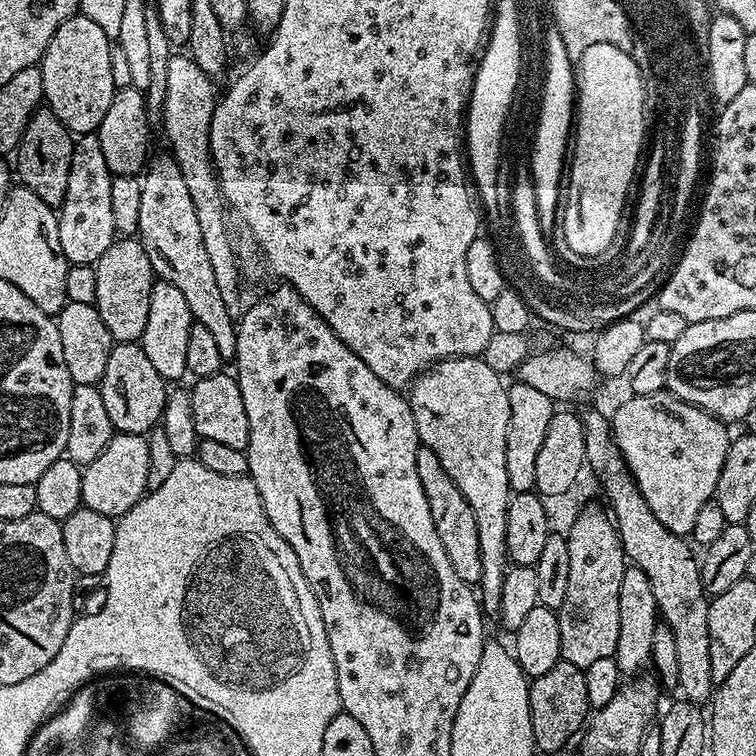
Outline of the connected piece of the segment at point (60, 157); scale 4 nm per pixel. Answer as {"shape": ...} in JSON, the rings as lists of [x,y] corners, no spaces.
{"shape":[[[47,106],[41,107],[30,118],[20,139],[20,147],[14,153],[14,159],[16,159],[14,168],[18,173],[19,183],[25,188],[34,190],[34,194],[38,194],[42,202],[53,206],[63,204],[66,188],[70,182],[73,143],[73,133],[69,132],[68,127],[60,121],[58,114],[54,114]]]}

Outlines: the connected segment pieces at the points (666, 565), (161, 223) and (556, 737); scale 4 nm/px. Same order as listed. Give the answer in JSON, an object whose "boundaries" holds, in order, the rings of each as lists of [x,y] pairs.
{"boundaries":[[[[600,412],[583,413],[582,419],[586,434],[584,462],[587,471],[592,471],[600,479],[625,557],[640,568],[646,578],[650,578],[659,619],[664,620],[674,633],[678,653],[679,691],[683,699],[690,700],[697,706],[703,705],[703,700],[704,703],[711,701],[714,685],[710,674],[710,597],[700,581],[700,560],[692,553],[693,545],[685,537],[666,530],[666,526],[662,526],[662,522],[654,518],[654,510],[650,510],[646,498],[642,498],[628,462],[616,445],[611,419]]],[[[165,154],[151,161],[142,176],[141,217],[138,218],[138,239],[150,258],[153,273],[159,279],[170,282],[186,297],[190,314],[195,323],[206,326],[214,337],[225,362],[236,359],[236,325],[226,312],[221,291],[214,280],[210,256],[206,254],[197,211],[179,166],[171,155]]],[[[561,659],[551,670],[546,670],[546,674],[535,677],[528,688],[535,751],[542,754],[542,752],[556,752],[559,748],[566,747],[568,739],[585,727],[590,716],[584,669],[574,666],[574,662]]]]}

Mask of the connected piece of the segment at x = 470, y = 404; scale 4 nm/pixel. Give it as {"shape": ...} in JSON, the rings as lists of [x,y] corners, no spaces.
{"shape":[[[450,356],[421,372],[410,385],[414,426],[418,430],[421,445],[438,454],[442,470],[454,478],[454,486],[462,490],[462,498],[466,498],[466,502],[470,502],[470,510],[474,510],[474,519],[478,522],[478,550],[482,550],[478,599],[483,611],[488,614],[499,613],[504,573],[510,567],[506,550],[506,514],[510,499],[506,478],[506,430],[510,426],[510,398],[505,381],[500,380],[503,380],[501,373],[490,370],[480,356]]]}

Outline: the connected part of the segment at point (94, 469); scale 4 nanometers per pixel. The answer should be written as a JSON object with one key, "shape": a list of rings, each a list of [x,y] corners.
{"shape":[[[116,432],[112,441],[94,458],[94,462],[82,468],[83,507],[98,510],[98,514],[106,514],[119,518],[149,491],[148,475],[152,472],[152,452],[148,449],[144,436],[135,436],[129,432]]]}

